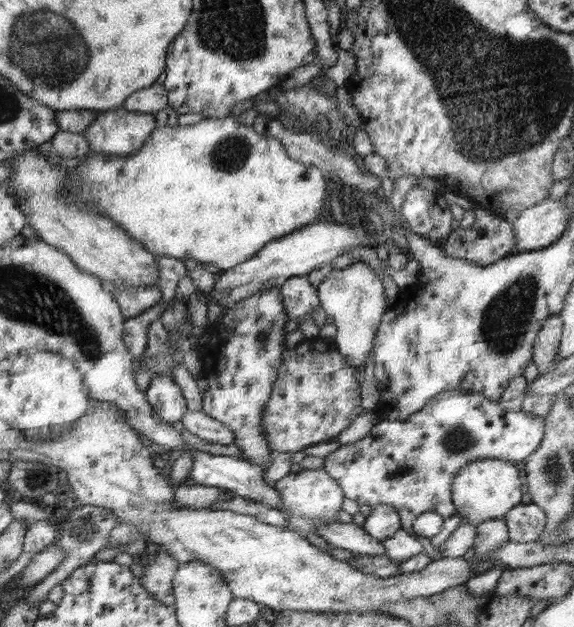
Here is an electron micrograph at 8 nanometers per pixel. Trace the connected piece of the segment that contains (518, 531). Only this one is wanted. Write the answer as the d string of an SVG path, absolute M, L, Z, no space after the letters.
M520 504L508 512L506 524L512 542L534 542L546 527L546 512L536 504Z

